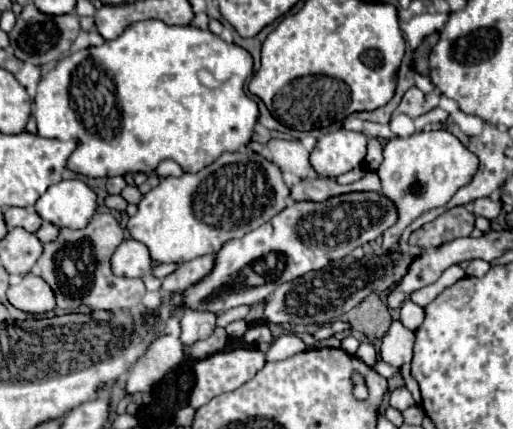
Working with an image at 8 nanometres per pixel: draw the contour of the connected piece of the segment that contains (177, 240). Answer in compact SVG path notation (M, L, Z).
M242 149L236 153L222 153L212 165L198 173L184 173L182 177L164 177L158 187L148 191L138 203L138 211L128 219L130 237L144 243L150 249L150 257L156 263L186 263L202 255L214 255L220 247L236 237L244 237L252 229L258 229L280 213L290 197L290 187L282 179L282 171L262 155Z

